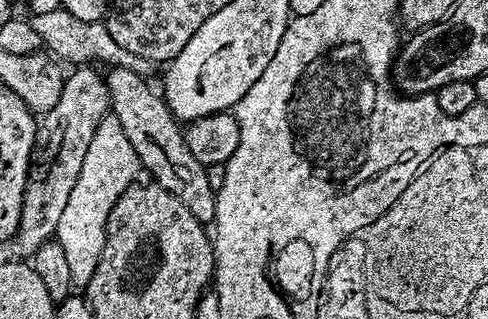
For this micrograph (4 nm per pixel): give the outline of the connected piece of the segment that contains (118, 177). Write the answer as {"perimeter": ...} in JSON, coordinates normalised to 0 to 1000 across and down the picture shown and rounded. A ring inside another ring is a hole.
{"perimeter":[[[227,357],[193,408],[184,470],[176,470],[176,498],[168,505],[168,545],[152,571],[152,599],[127,658],[127,687],[119,693],[113,749],[135,796],[135,824],[143,843],[143,871],[158,906],[178,906],[184,871],[193,871],[193,843],[201,837],[201,809],[209,809],[209,771],[217,759],[217,696],[234,633],[281,561],[279,539],[289,536],[287,502],[250,408],[250,382]]]}

